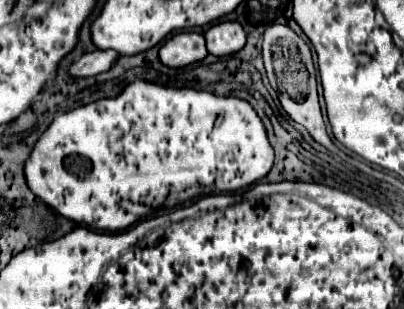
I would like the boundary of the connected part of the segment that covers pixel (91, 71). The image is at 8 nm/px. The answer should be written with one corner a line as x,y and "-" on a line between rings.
96,49
94,53
86,53
82,55
74,65
72,65
72,75
76,77
90,77
90,75
98,75
108,71
116,61
120,59
120,53
112,53
112,49
102,51

